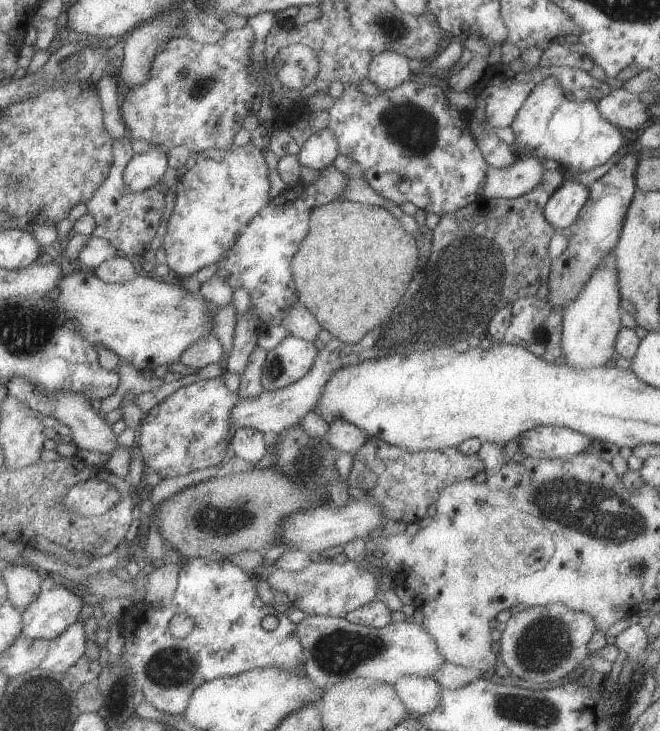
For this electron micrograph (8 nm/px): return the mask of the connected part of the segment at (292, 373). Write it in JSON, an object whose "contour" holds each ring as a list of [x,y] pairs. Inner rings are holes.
{"contour":[[[291,335],[269,352],[263,371],[266,391],[278,391],[300,382],[315,368],[319,356],[314,342]]]}

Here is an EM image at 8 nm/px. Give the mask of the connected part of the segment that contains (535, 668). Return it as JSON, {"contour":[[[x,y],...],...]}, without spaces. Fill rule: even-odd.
{"contour":[[[561,603],[546,608],[530,607],[528,612],[518,612],[509,620],[501,638],[501,660],[520,679],[546,687],[546,682],[566,677],[588,656],[596,631],[595,622],[589,615],[571,610]]]}

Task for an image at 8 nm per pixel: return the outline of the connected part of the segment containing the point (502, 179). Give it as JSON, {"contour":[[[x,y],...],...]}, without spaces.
{"contour":[[[522,157],[514,167],[490,167],[489,184],[483,193],[488,199],[516,199],[532,193],[548,168],[538,157]]]}

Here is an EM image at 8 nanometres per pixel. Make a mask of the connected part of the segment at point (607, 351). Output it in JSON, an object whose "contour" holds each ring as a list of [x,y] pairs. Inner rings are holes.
{"contour":[[[613,252],[602,258],[579,296],[563,310],[563,355],[567,364],[580,367],[606,365],[613,356],[618,332],[622,328],[621,293],[617,259]]]}

